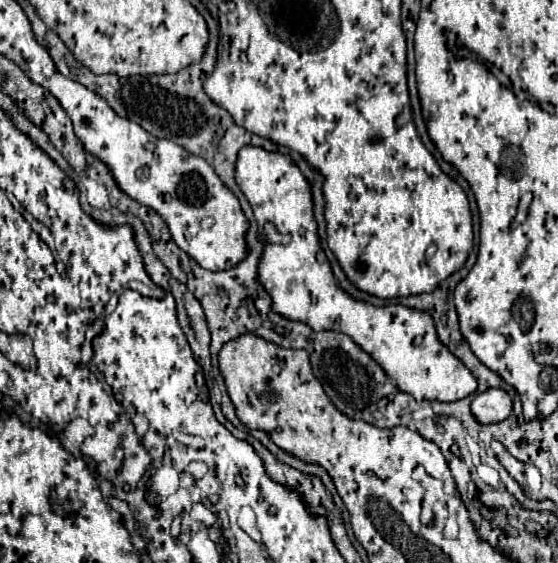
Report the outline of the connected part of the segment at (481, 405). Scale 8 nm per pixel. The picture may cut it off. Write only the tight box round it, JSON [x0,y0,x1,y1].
[472,390,512,424]

